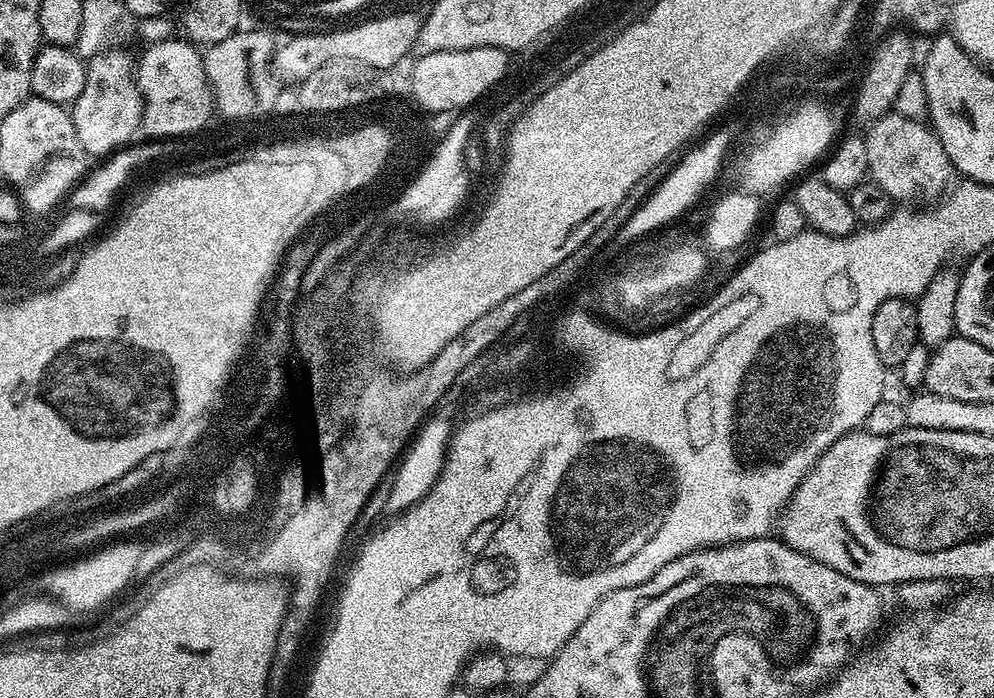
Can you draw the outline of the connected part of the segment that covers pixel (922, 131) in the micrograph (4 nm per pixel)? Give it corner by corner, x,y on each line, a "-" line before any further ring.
895,110
885,112
867,125
864,141
871,183
882,186
893,202
928,206
949,191
954,169
946,150
942,150
942,142
927,123
906,118

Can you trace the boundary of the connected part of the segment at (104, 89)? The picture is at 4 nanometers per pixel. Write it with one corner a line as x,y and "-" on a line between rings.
111,47
87,61
84,89
70,108
74,130
78,130
78,142
82,142
92,158
109,157
127,145
135,137
132,135
142,128
144,100
136,84
134,56
120,50
119,47

